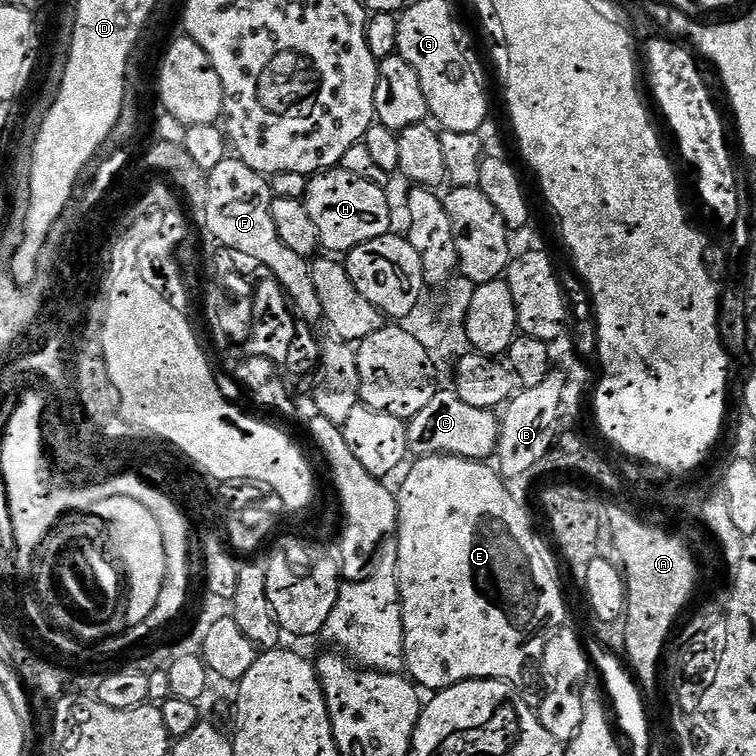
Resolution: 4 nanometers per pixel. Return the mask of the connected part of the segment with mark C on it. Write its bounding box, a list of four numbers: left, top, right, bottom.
[407,390,501,462]

